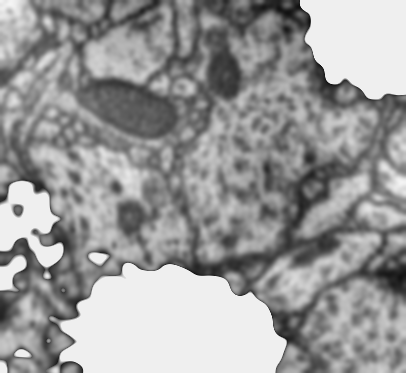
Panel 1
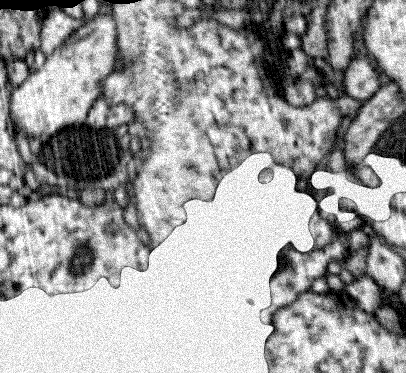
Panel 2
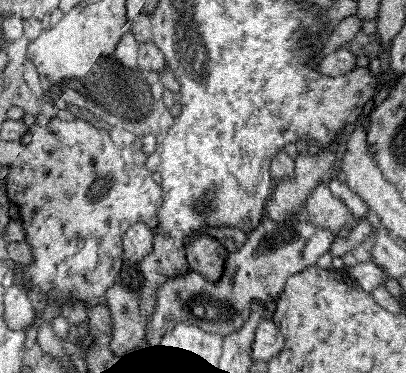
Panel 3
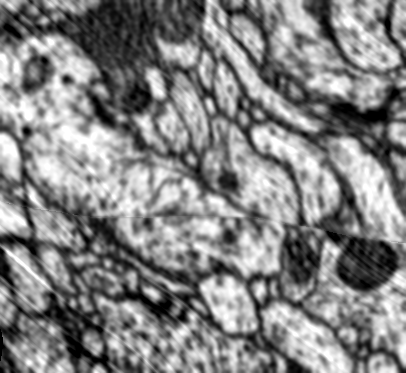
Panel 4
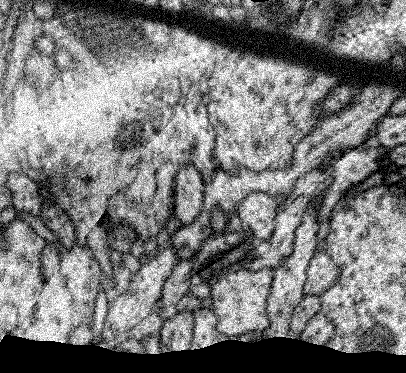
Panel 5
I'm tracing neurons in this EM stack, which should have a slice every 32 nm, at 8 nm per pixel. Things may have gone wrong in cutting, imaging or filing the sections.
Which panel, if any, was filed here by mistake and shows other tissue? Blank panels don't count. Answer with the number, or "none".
4

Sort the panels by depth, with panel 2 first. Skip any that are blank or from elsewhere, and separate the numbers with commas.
2, 3, 1, 5

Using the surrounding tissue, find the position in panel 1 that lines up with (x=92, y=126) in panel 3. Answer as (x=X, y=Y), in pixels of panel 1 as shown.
(x=110, y=146)

